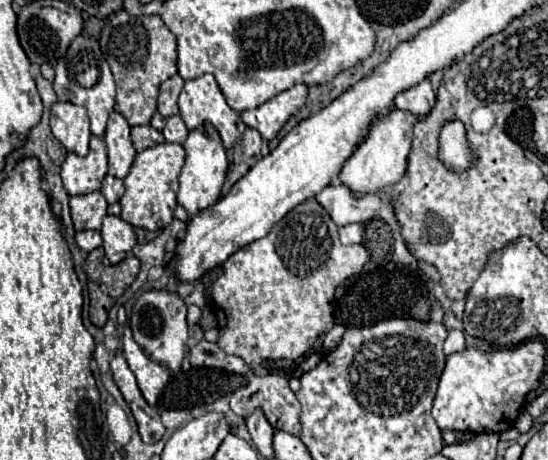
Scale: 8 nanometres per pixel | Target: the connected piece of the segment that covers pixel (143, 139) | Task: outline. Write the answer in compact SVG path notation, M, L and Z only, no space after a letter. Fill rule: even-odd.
M150 124L131 127L131 139L133 139L133 145L135 145L137 151L143 151L143 149L165 142L165 138L160 131L157 131L159 133L159 137L157 137L159 143L153 143L151 141L151 133L149 133L151 127Z

